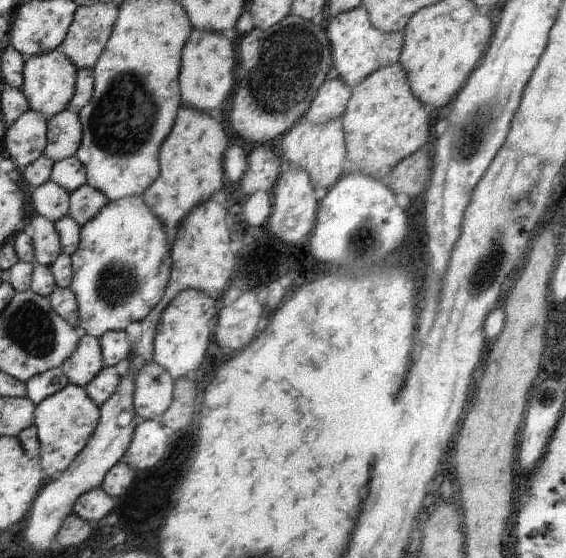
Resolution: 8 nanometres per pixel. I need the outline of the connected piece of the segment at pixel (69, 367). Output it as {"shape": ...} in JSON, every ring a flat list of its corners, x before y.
{"shape":[[83,333,77,353,61,367,70,384,85,388,105,369,101,339]]}

